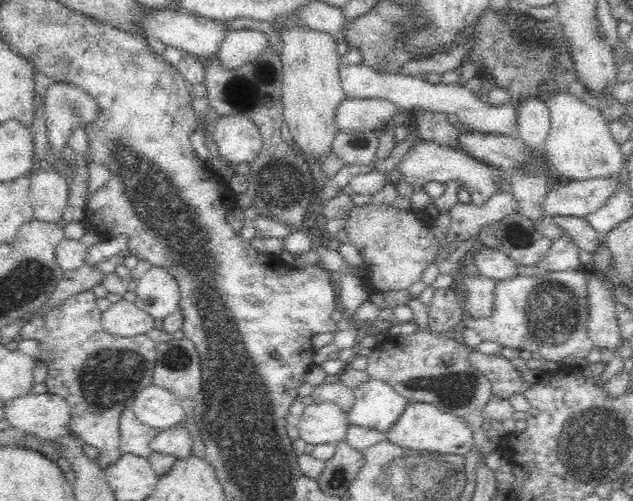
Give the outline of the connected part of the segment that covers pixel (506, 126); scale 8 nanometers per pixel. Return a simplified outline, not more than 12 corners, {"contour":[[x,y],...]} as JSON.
{"contour":[[340,63],[345,98],[455,113],[458,126],[515,135],[517,102],[490,106],[460,83]]}

